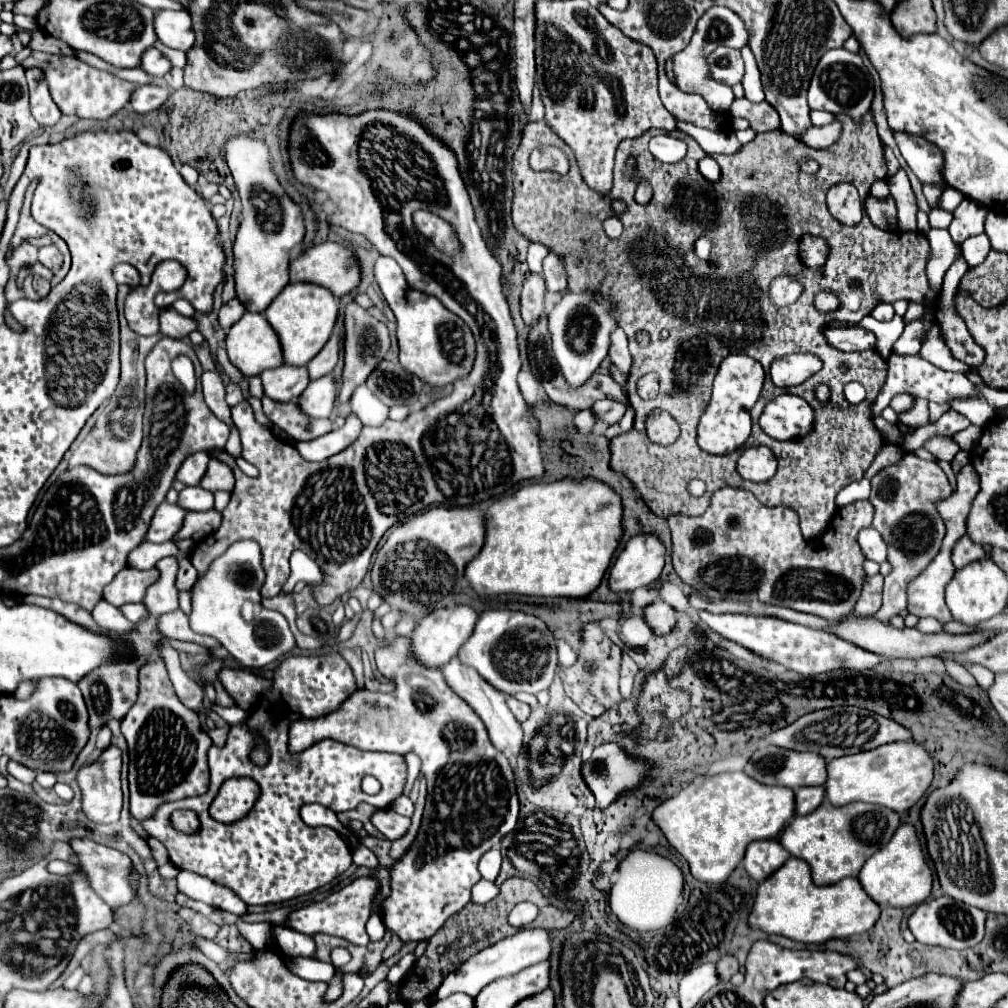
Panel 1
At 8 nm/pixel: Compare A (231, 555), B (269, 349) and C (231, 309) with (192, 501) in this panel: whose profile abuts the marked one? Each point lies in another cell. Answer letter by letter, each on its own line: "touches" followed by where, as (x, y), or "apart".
A: apart
B: apart
C: apart

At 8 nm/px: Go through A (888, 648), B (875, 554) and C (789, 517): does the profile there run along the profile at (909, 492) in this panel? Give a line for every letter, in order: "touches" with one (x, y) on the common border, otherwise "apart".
A: touches (880, 621)
B: touches (884, 540)
C: touches (874, 510)

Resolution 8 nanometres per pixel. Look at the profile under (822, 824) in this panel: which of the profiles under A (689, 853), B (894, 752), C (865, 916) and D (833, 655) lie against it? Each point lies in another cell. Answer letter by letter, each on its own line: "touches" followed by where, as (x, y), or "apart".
A: touches (784, 826)
B: touches (862, 802)
C: touches (811, 877)
D: apart

